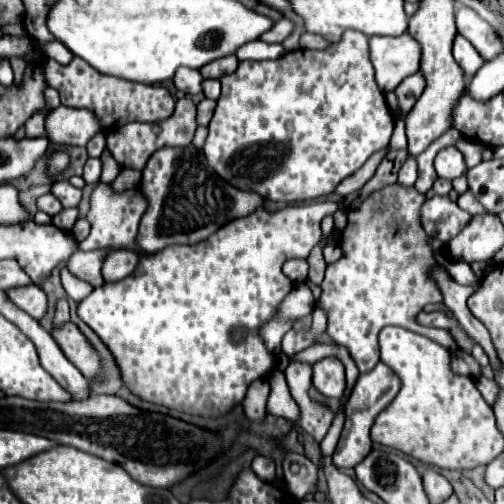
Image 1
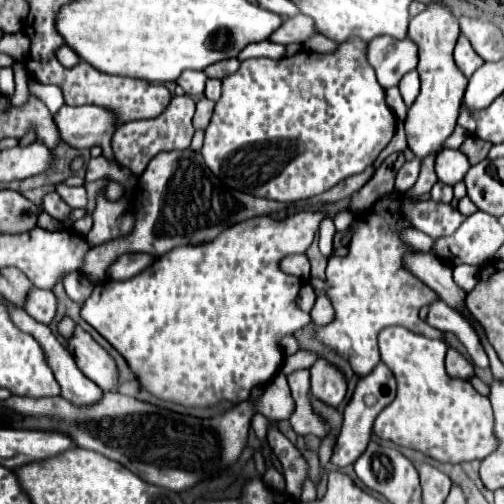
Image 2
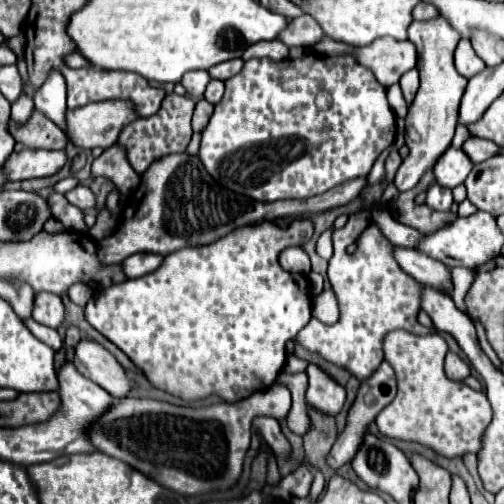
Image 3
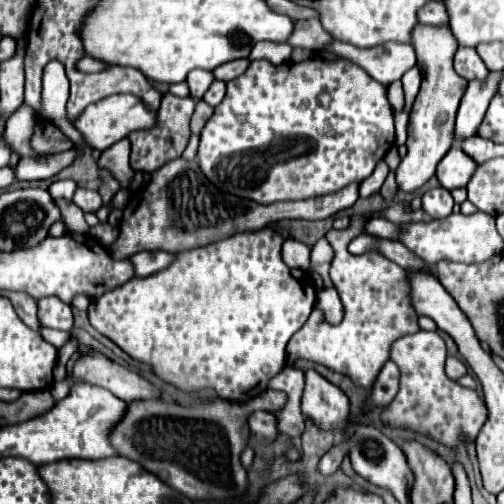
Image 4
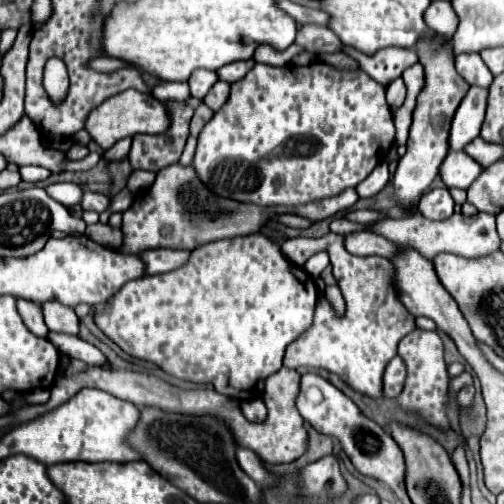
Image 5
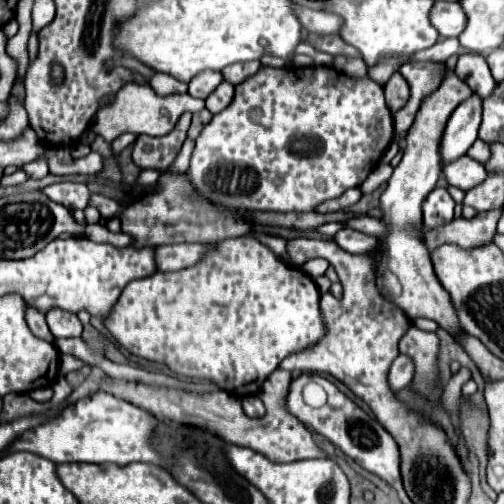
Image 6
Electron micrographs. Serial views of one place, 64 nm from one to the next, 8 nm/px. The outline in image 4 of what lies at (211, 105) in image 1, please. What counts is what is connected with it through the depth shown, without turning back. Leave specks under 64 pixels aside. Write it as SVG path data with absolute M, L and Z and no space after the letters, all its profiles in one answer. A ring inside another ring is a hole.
M198 100L198 102L196 102L196 110L194 110L194 116L192 116L192 124L190 124L192 134L200 134L200 132L202 132L204 124L206 124L208 118L212 116L212 112L214 112L214 108L208 106L204 100Z

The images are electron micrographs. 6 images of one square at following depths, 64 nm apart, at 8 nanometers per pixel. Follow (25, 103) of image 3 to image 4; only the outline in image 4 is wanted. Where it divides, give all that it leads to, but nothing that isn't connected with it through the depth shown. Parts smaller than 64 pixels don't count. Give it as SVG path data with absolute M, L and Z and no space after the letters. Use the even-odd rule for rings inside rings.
M22 104L6 122L4 138L10 144L10 148L20 156L36 156L36 152L30 148L30 136L36 124L36 112L28 108L28 104Z

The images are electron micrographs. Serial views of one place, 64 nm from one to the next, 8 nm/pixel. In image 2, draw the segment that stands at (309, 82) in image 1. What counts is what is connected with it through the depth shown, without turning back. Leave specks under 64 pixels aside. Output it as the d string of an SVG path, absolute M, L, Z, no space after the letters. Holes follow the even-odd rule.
M346 40L346 42L338 44L336 52L332 52L332 54L318 54L318 52L310 52L310 50L300 50L298 54L284 56L280 60L270 60L270 58L244 60L236 74L226 76L222 80L222 96L216 102L216 110L214 110L214 116L208 124L208 128L206 128L206 138L204 138L204 146L202 146L202 156L204 156L206 166L214 172L214 176L218 176L230 188L240 190L240 192L248 192L248 194L254 194L260 198L276 200L276 202L308 200L312 196L324 194L326 190L330 190L332 186L342 182L344 178L362 172L366 166L370 166L378 158L378 154L388 146L388 142L392 140L392 136L396 132L396 116L386 104L384 88L378 84L376 74L372 72L372 66L368 64L368 60L364 60L364 48L366 48L364 40Z

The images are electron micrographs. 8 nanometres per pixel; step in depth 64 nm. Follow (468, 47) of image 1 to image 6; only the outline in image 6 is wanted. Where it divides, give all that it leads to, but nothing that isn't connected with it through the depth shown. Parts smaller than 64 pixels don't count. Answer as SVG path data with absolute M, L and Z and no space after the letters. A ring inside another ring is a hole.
M462 54L462 56L458 56L456 74L476 94L480 94L480 98L490 96L494 86L496 86L496 80L492 78L486 60L482 56L478 56L478 54Z

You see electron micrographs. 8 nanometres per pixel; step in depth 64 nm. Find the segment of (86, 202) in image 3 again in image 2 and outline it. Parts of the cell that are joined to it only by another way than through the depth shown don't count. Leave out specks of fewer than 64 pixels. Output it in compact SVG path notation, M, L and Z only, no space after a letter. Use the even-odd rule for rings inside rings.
M58 184L56 192L60 194L60 198L70 206L70 208L84 208L86 206L86 190L74 188L74 186L66 186L66 184Z

